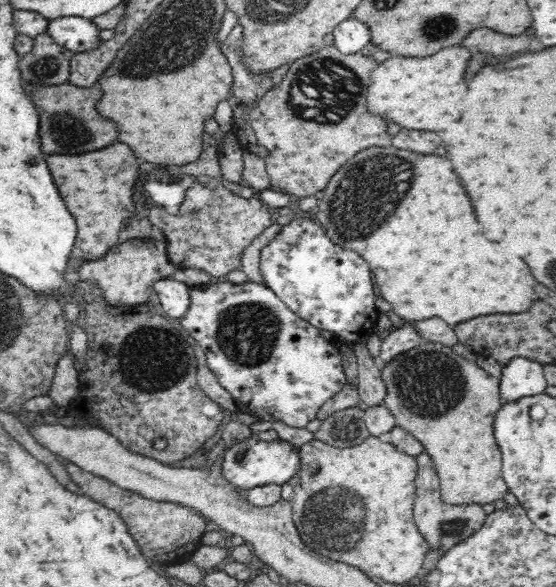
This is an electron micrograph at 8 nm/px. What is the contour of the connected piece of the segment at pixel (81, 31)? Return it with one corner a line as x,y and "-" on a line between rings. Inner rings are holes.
78,16
59,17
50,20
47,25
48,35
73,53
96,49
102,41
99,31
93,21

